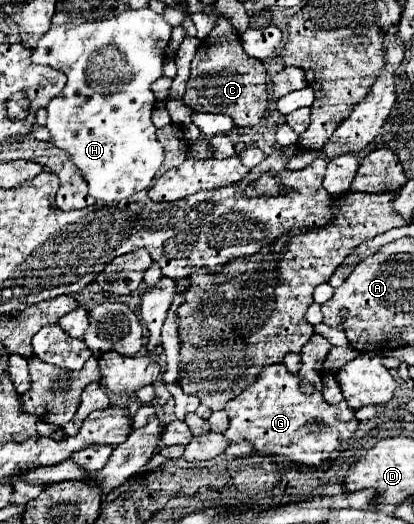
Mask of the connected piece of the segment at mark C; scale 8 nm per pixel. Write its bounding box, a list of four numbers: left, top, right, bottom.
[182,16,270,128]

